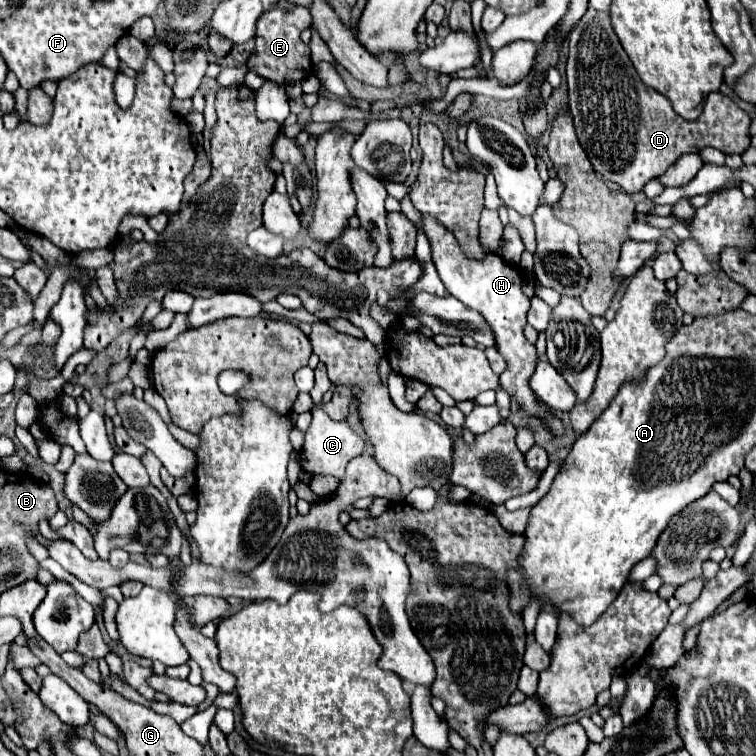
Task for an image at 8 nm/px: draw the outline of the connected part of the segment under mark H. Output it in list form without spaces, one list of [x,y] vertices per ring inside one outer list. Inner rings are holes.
[[[423,215],[421,223],[423,223],[423,231],[427,233],[429,243],[431,243],[433,263],[435,263],[437,273],[439,273],[441,281],[445,283],[449,295],[457,297],[469,309],[479,311],[493,331],[495,347],[507,363],[507,369],[501,373],[501,387],[511,397],[517,397],[519,409],[523,413],[537,417],[553,433],[553,437],[563,437],[565,423],[545,403],[541,403],[537,399],[537,395],[533,393],[533,389],[529,387],[529,379],[531,379],[539,359],[537,359],[535,345],[531,345],[523,335],[523,327],[527,325],[525,315],[529,311],[529,297],[523,293],[523,281],[525,281],[523,271],[505,263],[505,259],[499,257],[497,253],[489,253],[485,261],[469,261],[467,257],[461,257],[461,249],[457,249],[453,235],[449,235],[447,229],[441,229],[439,221],[433,221],[433,217]]]

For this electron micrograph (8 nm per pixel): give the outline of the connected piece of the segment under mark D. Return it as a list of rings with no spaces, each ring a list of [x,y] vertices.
[[[591,7],[569,33],[567,87],[569,87],[569,111],[575,119],[575,129],[581,147],[589,155],[591,163],[595,161],[599,173],[605,173],[607,179],[621,185],[629,195],[641,193],[649,179],[665,173],[685,153],[699,153],[703,147],[715,147],[725,155],[731,155],[731,153],[743,153],[751,145],[751,135],[749,135],[751,117],[731,97],[719,91],[707,96],[699,119],[695,121],[681,119],[673,111],[671,101],[665,95],[657,93],[653,87],[647,87],[639,79],[631,59],[627,57],[625,49],[619,43],[619,37],[611,27],[609,13],[593,11]]]

